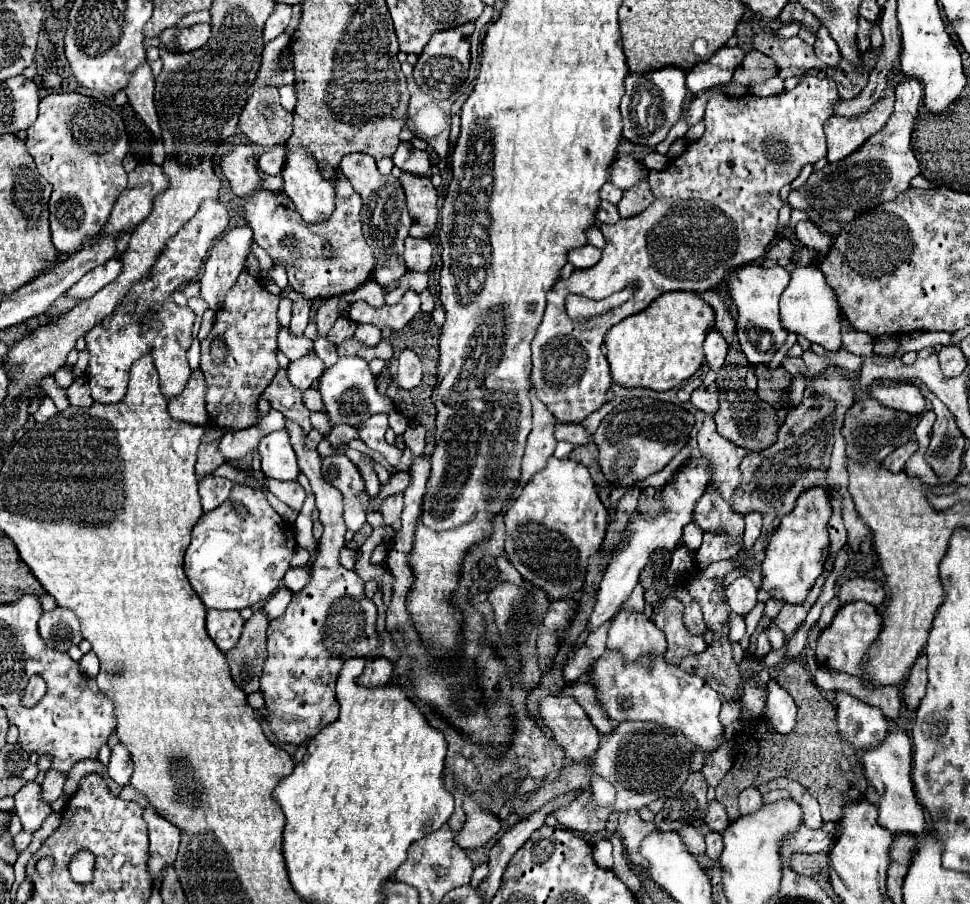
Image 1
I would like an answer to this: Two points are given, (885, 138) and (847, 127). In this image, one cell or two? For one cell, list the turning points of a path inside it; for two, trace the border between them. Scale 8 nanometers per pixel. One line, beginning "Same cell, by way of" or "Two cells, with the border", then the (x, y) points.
Two cells, with the border (828, 163), (844, 160), (854, 151), (857, 151), (873, 134), (876, 134), (885, 126), (889, 116), (893, 113), (895, 84)

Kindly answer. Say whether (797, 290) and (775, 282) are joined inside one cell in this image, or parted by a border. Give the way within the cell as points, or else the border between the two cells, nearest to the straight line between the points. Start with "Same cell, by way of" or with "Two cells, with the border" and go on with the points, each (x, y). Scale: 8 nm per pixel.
Two cells, with the border (788, 333), (782, 327), (780, 321), (780, 297), (791, 281), (790, 273)

